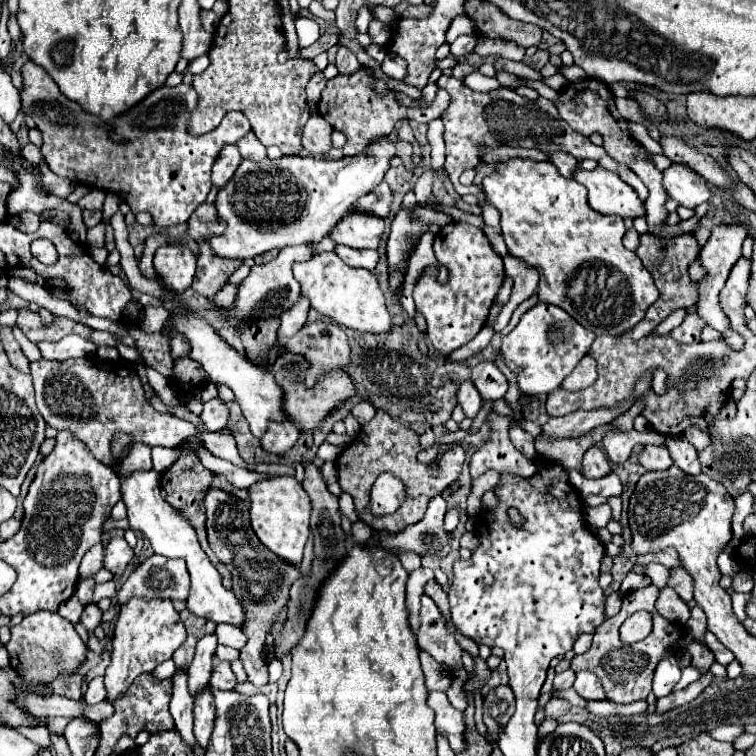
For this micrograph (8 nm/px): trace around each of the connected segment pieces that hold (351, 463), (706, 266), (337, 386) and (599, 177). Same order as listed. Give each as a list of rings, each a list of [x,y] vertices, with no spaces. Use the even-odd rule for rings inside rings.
[[[377,410],[375,416],[367,424],[361,426],[357,438],[341,452],[341,456],[335,462],[339,486],[343,492],[349,492],[353,496],[357,512],[365,508],[365,502],[369,500],[369,490],[381,472],[393,472],[405,482],[405,486],[409,486],[409,498],[405,499],[401,508],[394,514],[376,517],[367,512],[359,512],[361,520],[375,530],[403,530],[413,522],[421,520],[421,516],[425,514],[425,510],[429,506],[429,498],[433,498],[435,494],[441,494],[445,490],[445,486],[449,486],[449,482],[453,482],[461,476],[461,468],[465,462],[465,450],[461,444],[449,444],[437,456],[435,464],[439,464],[439,470],[437,470],[437,474],[433,474],[431,464],[417,460],[417,456],[421,452],[419,438],[421,436],[413,428],[399,424],[399,420],[391,418],[385,410]]]
[[[715,224],[711,230],[711,238],[707,240],[707,244],[701,248],[701,254],[699,254],[699,262],[701,262],[701,268],[705,270],[705,276],[699,282],[695,282],[697,292],[699,292],[697,302],[693,306],[695,314],[699,318],[703,318],[709,326],[713,326],[717,332],[721,332],[729,340],[729,346],[733,346],[733,348],[741,348],[743,342],[741,342],[739,334],[735,334],[729,328],[729,320],[725,318],[725,314],[719,308],[719,292],[725,284],[725,278],[729,276],[733,262],[737,262],[737,258],[741,256],[741,244],[745,238],[747,238],[747,226],[745,224]]]
[[[279,354],[273,358],[273,362],[269,364],[269,370],[273,372],[277,384],[283,390],[283,410],[285,414],[291,418],[291,422],[297,424],[297,428],[301,430],[311,430],[321,426],[321,420],[337,406],[341,406],[349,396],[353,396],[353,382],[349,382],[349,376],[343,374],[341,370],[329,370],[325,374],[321,374],[321,378],[317,378],[315,386],[307,388],[305,386],[305,372],[309,368],[309,360],[303,354]]]
[[[577,166],[573,178],[587,188],[589,206],[593,210],[601,214],[617,214],[621,218],[637,218],[645,214],[645,206],[637,192],[617,174],[605,168],[595,168],[589,172]]]

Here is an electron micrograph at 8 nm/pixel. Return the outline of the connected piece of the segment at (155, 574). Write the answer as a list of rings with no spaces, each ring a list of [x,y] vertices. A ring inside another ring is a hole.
[[[153,554],[131,572],[116,594],[121,604],[131,596],[141,598],[169,598],[169,600],[187,600],[189,594],[189,572],[183,560],[165,560],[159,554]]]

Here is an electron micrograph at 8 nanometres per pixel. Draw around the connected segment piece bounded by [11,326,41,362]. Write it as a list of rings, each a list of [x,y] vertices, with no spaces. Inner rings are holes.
[[[11,326],[11,330],[13,330],[13,336],[15,336],[15,340],[21,344],[21,348],[23,348],[23,354],[31,360],[31,362],[37,362],[37,360],[41,360],[41,352],[39,352],[39,348],[33,344],[33,342],[29,342],[25,336],[23,336],[23,332],[19,330],[19,326]]]

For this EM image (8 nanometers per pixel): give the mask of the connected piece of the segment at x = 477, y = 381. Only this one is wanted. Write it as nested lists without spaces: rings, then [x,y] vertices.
[[[491,362],[477,364],[471,370],[471,380],[473,380],[475,388],[479,390],[479,394],[483,396],[483,400],[487,400],[487,398],[497,400],[497,398],[503,398],[507,392],[507,378]]]

